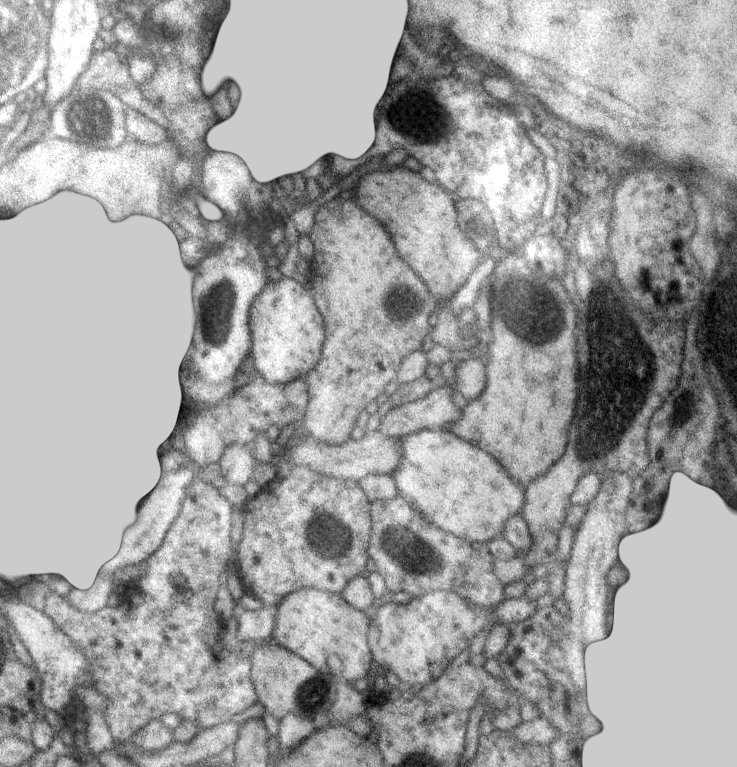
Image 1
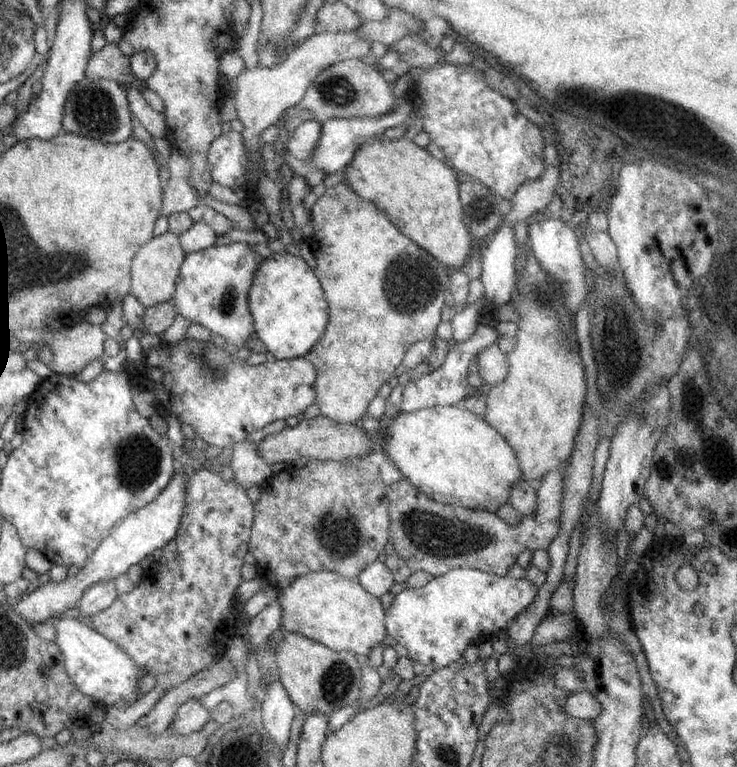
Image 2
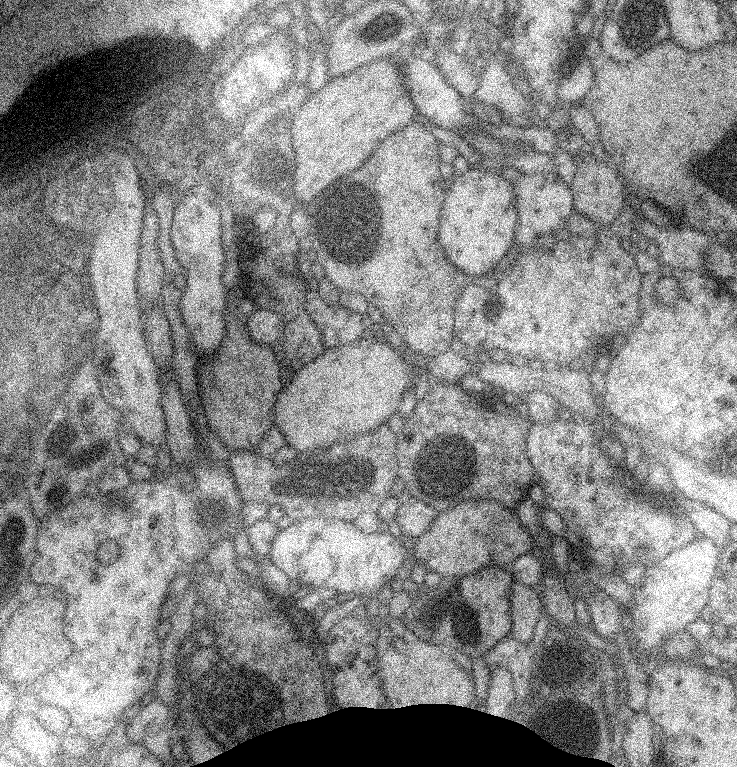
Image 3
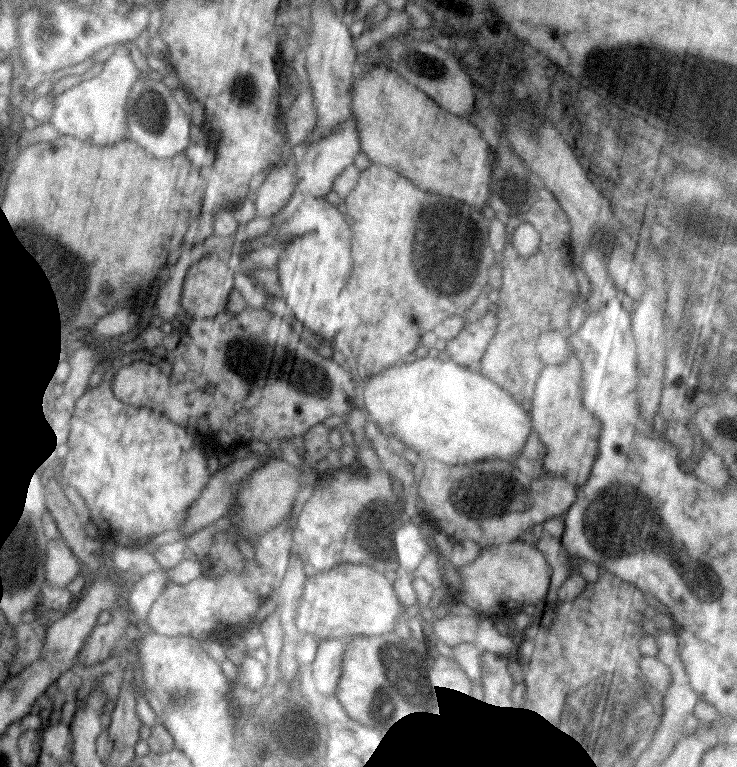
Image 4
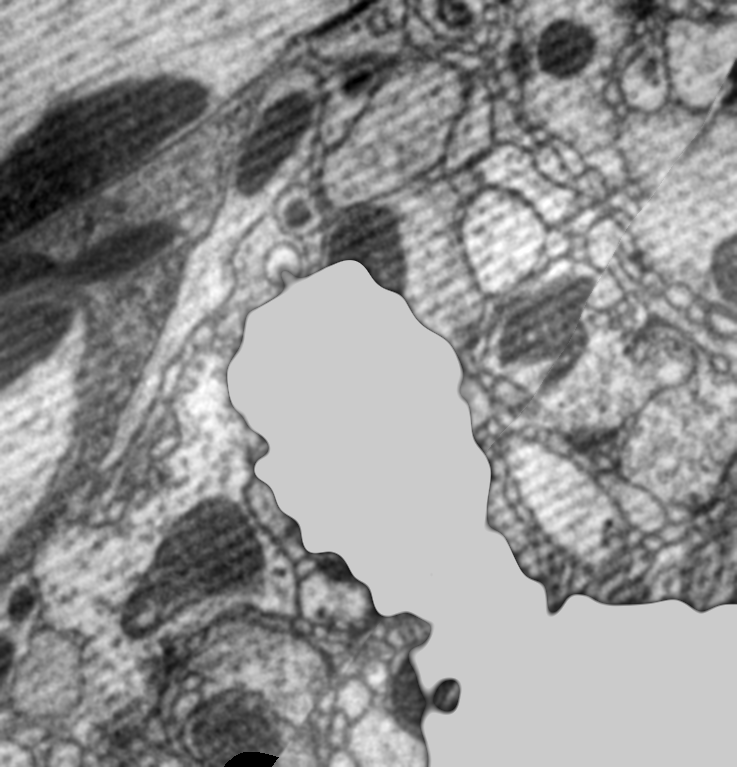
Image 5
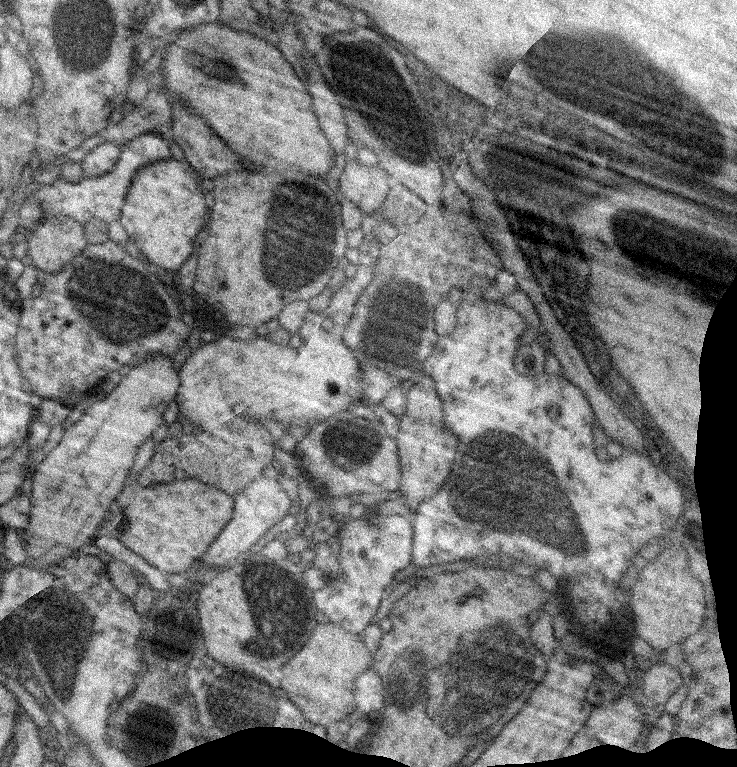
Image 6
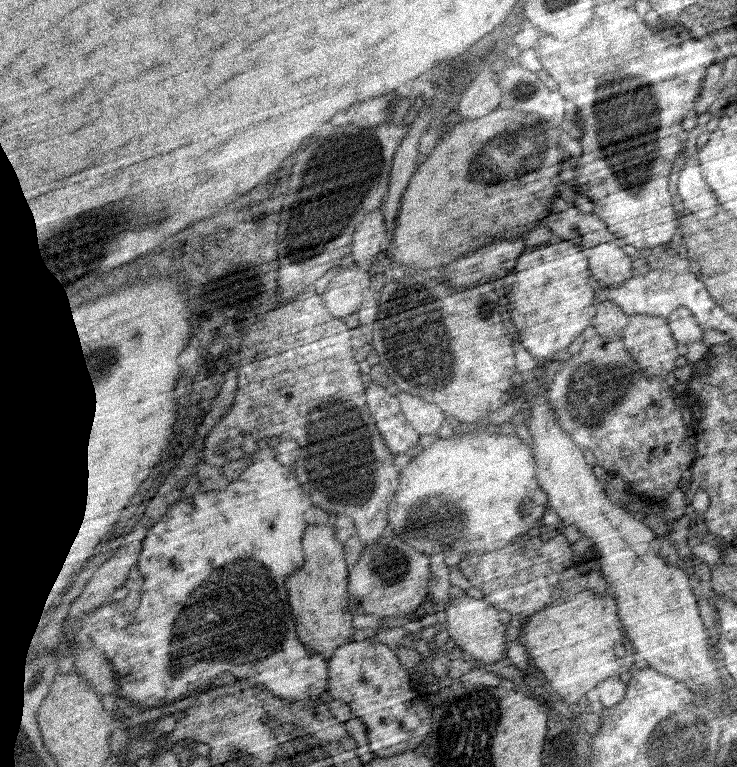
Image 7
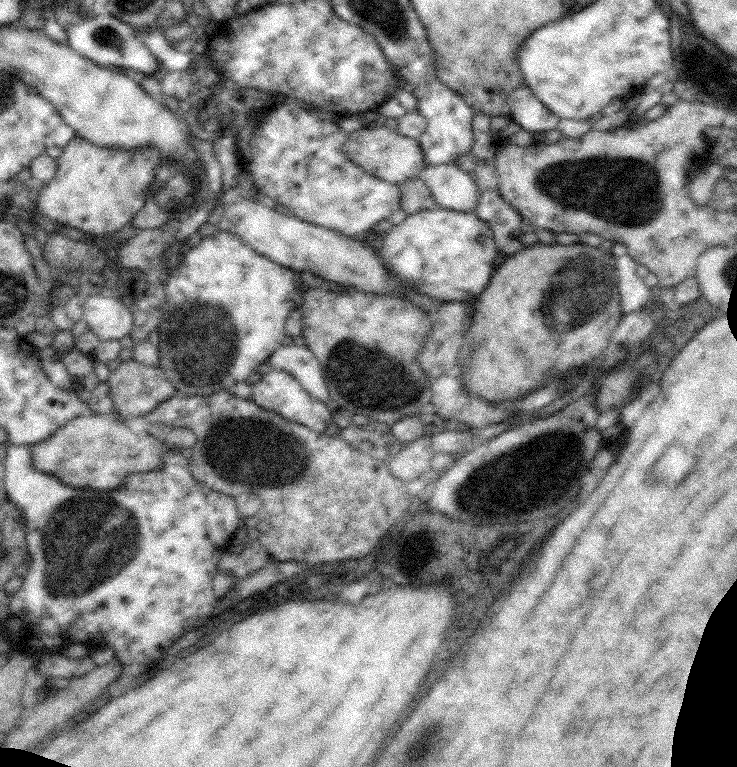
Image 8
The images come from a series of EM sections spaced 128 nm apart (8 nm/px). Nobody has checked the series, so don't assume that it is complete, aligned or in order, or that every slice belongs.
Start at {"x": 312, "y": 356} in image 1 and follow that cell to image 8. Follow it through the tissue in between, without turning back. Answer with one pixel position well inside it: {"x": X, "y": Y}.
{"x": 449, "y": 256}

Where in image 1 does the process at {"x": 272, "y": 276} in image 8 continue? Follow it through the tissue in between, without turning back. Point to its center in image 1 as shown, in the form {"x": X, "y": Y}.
{"x": 457, "y": 487}

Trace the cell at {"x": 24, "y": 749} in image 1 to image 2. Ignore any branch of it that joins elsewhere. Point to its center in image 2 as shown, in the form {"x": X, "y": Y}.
{"x": 26, "y": 747}

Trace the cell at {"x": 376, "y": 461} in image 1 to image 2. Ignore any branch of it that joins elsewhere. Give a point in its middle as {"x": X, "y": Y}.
{"x": 320, "y": 439}

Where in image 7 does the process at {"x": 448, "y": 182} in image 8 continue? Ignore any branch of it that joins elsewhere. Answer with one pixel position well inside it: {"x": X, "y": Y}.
{"x": 608, "y": 265}

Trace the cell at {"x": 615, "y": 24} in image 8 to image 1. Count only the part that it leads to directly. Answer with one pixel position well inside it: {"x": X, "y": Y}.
{"x": 76, "y": 18}

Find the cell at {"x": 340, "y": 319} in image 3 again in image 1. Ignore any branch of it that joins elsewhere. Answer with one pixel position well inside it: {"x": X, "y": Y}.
{"x": 437, "y": 411}

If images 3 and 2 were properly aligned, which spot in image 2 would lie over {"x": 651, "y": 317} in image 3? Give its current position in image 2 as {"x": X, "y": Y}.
{"x": 117, "y": 410}

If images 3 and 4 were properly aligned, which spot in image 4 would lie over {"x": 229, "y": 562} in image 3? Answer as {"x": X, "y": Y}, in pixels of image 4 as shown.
{"x": 602, "y": 573}

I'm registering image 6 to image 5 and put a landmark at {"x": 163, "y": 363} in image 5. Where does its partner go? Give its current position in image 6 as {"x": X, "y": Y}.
{"x": 537, "y": 296}

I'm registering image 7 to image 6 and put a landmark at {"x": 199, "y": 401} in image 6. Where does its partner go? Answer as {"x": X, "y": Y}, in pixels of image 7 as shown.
{"x": 513, "y": 498}

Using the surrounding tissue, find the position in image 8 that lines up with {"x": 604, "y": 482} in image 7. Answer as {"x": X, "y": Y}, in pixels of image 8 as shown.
{"x": 249, "y": 187}

